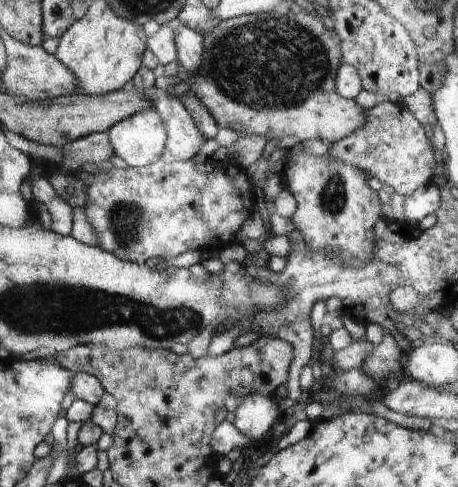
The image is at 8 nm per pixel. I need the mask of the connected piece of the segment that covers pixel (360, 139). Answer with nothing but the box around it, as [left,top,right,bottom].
[327,100,437,196]

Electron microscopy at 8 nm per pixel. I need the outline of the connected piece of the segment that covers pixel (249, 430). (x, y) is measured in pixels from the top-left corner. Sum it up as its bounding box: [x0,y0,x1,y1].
[234,394,283,442]

